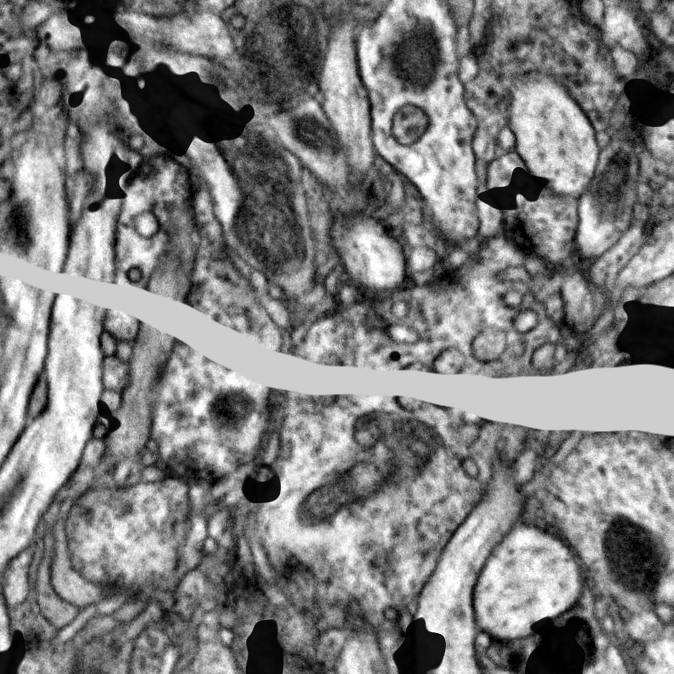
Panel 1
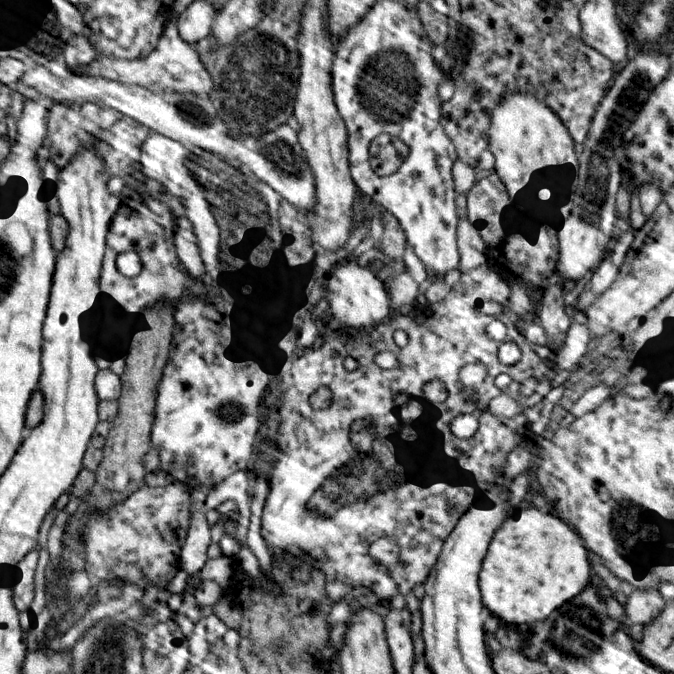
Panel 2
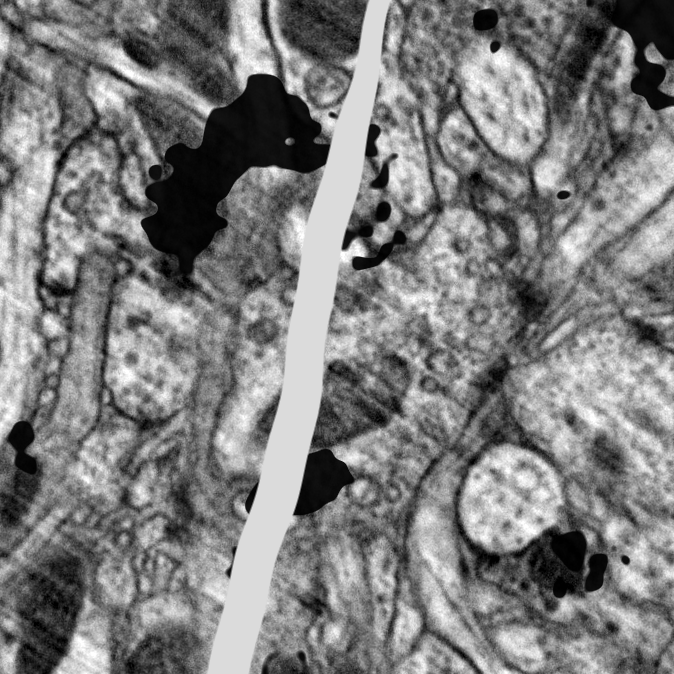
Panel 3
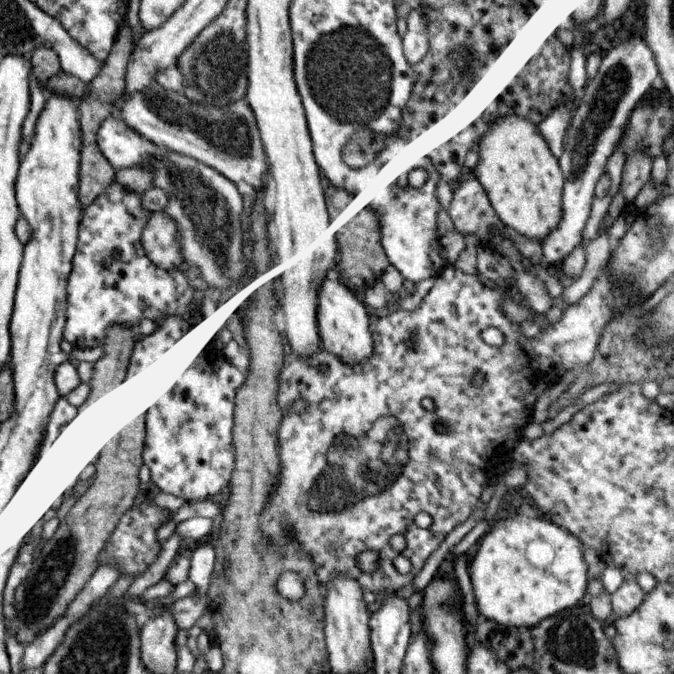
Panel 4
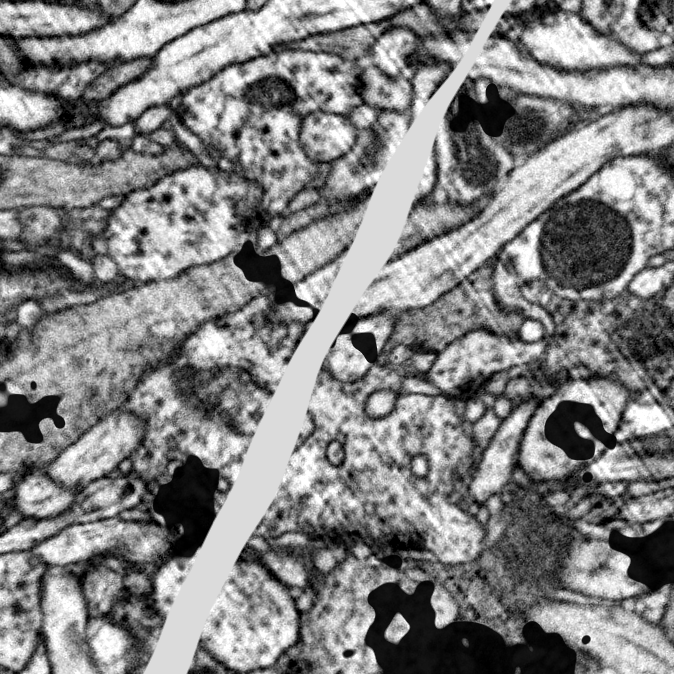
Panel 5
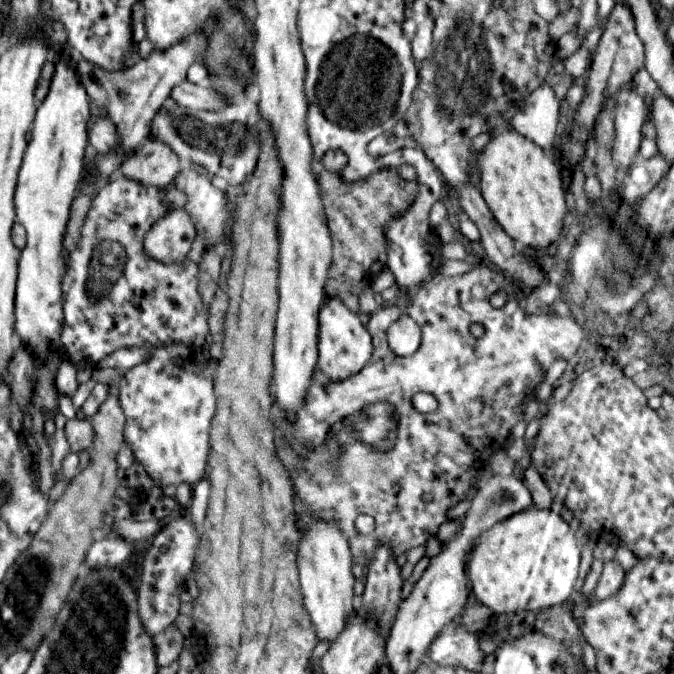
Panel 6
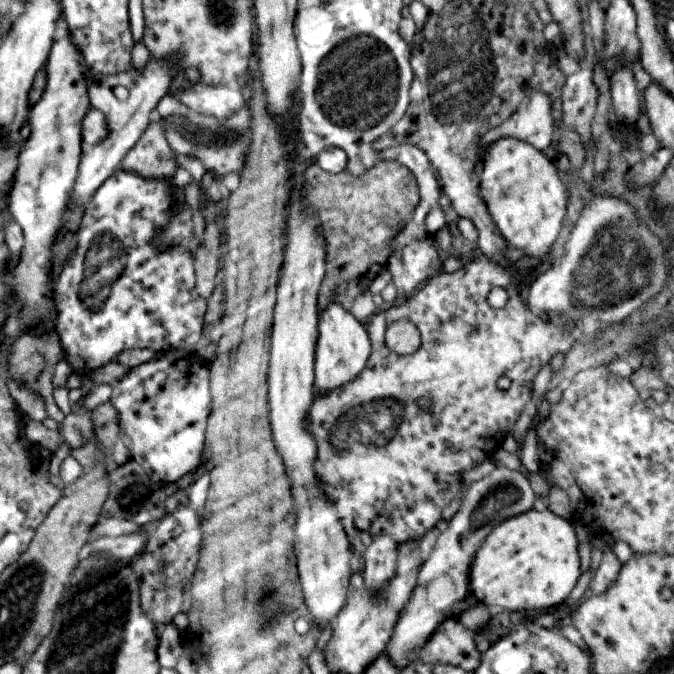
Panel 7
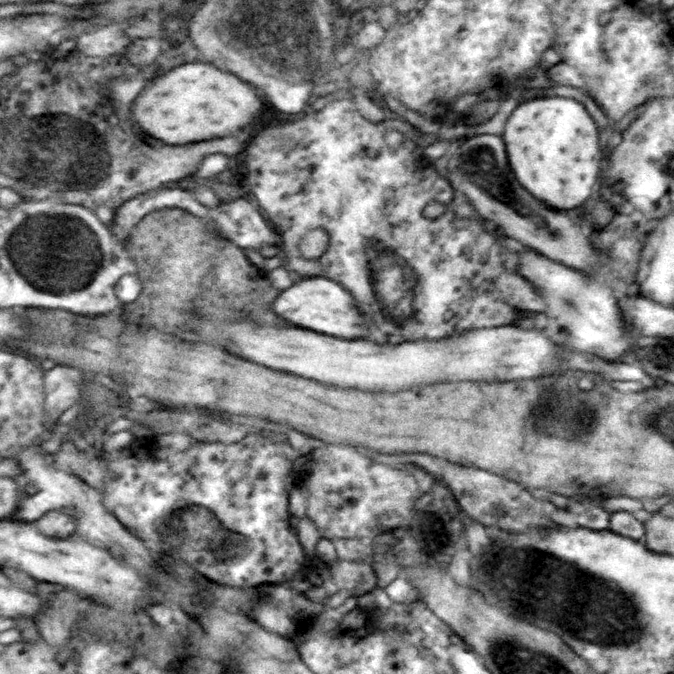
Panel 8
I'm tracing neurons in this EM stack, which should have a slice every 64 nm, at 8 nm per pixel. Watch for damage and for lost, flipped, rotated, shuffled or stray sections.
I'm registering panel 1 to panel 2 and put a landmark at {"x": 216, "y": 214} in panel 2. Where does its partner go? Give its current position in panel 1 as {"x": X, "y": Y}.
{"x": 235, "y": 176}

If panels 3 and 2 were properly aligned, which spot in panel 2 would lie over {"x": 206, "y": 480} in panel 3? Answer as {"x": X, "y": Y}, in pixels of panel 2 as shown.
{"x": 259, "y": 546}

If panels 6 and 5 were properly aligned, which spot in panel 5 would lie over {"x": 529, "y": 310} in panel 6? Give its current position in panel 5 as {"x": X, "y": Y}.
{"x": 460, "y": 498}

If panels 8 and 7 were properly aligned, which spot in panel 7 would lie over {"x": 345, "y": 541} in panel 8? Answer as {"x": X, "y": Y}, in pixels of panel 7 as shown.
{"x": 111, "y": 410}

